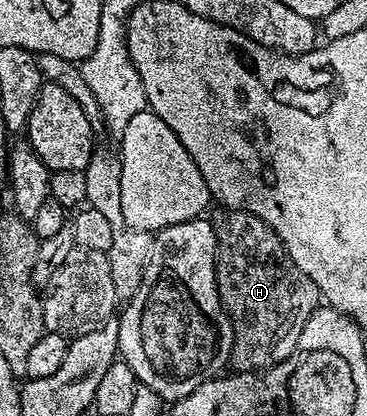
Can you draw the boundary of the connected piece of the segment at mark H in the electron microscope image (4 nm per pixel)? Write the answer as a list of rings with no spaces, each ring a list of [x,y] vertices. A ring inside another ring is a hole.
[[[219,208],[215,217],[209,218],[214,229],[216,245],[214,247],[214,270],[218,280],[218,298],[222,307],[230,317],[234,328],[234,342],[230,351],[229,364],[235,365],[238,373],[254,373],[271,369],[276,363],[288,359],[292,351],[296,351],[296,343],[300,343],[300,335],[304,331],[304,323],[319,308],[320,298],[316,283],[292,263],[292,259],[284,251],[276,231],[264,223],[247,209]]]

